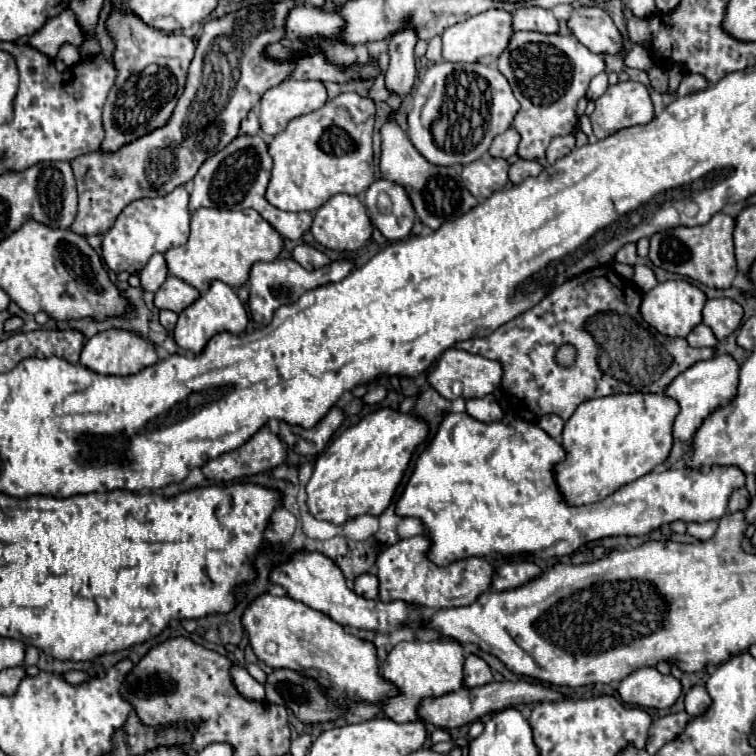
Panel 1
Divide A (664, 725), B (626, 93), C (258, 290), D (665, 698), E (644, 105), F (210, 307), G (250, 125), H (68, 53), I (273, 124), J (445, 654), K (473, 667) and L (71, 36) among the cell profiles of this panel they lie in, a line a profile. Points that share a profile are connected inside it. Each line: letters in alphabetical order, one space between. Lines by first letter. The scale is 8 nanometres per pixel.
A
B E
C
D
F
G
H
I
J
K
L

